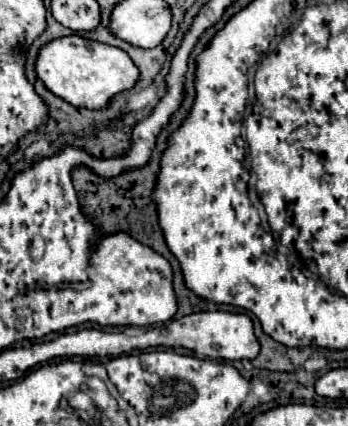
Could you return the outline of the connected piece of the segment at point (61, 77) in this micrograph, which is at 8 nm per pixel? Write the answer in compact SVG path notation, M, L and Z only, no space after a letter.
M79 34L57 38L45 44L37 56L35 70L55 96L73 106L83 106L89 110L107 108L115 94L131 90L139 82L139 68L127 52L101 42L85 40Z

